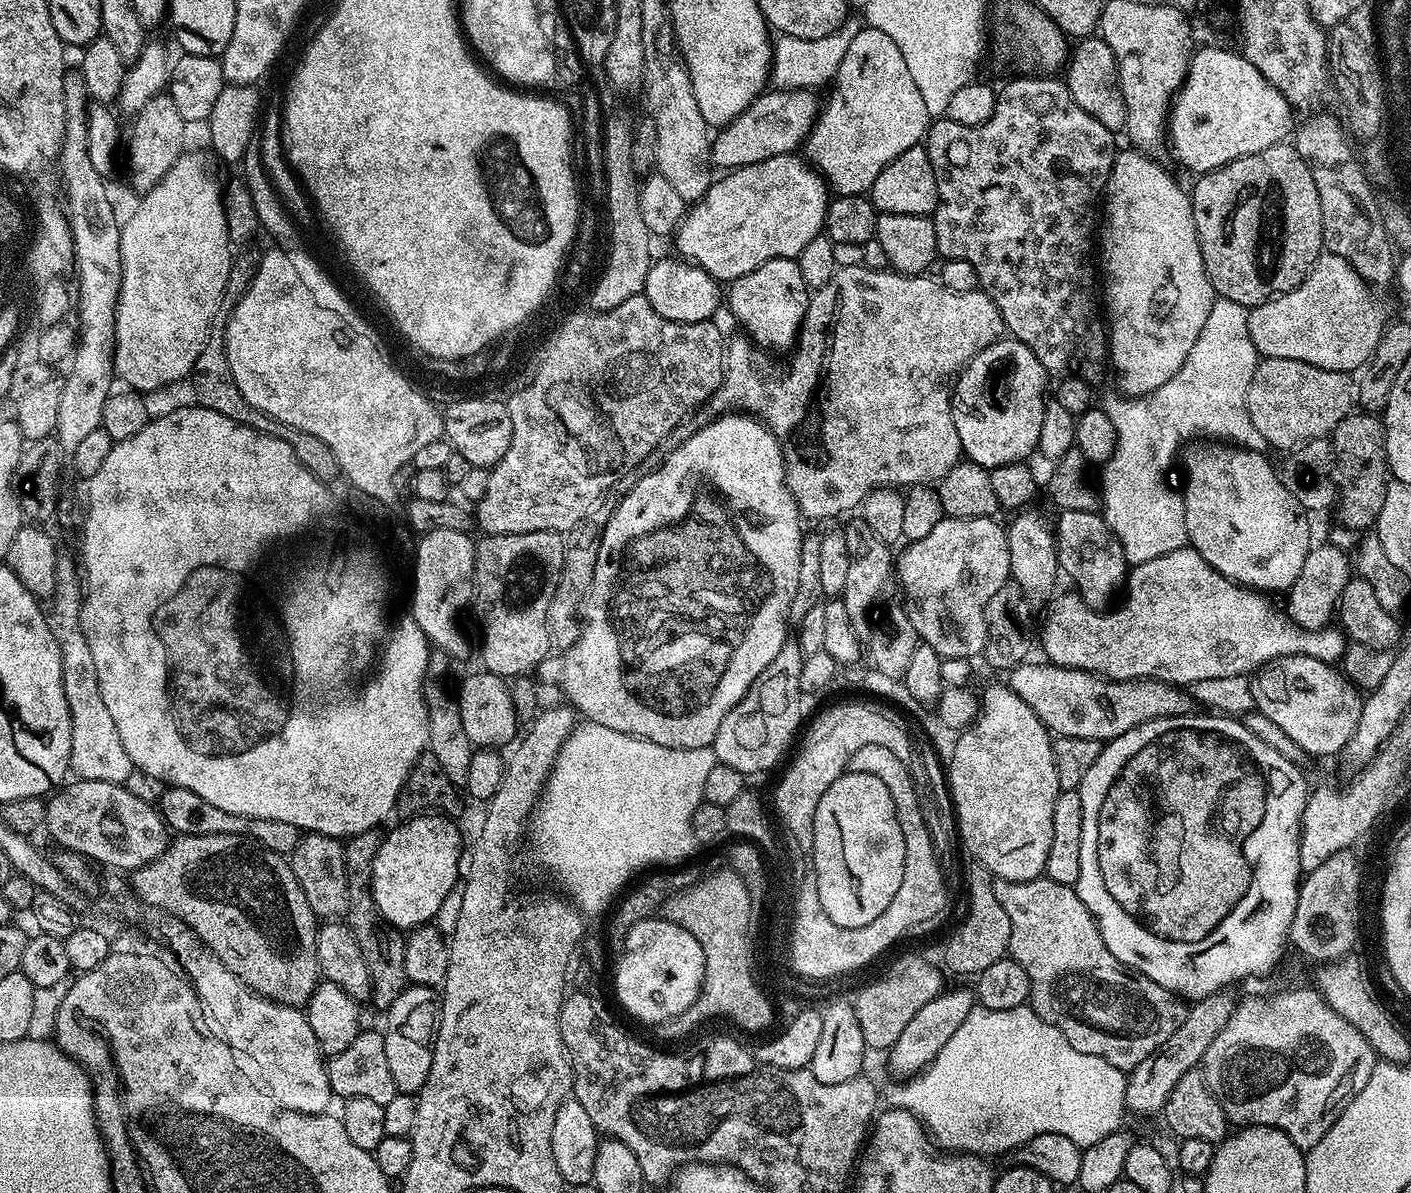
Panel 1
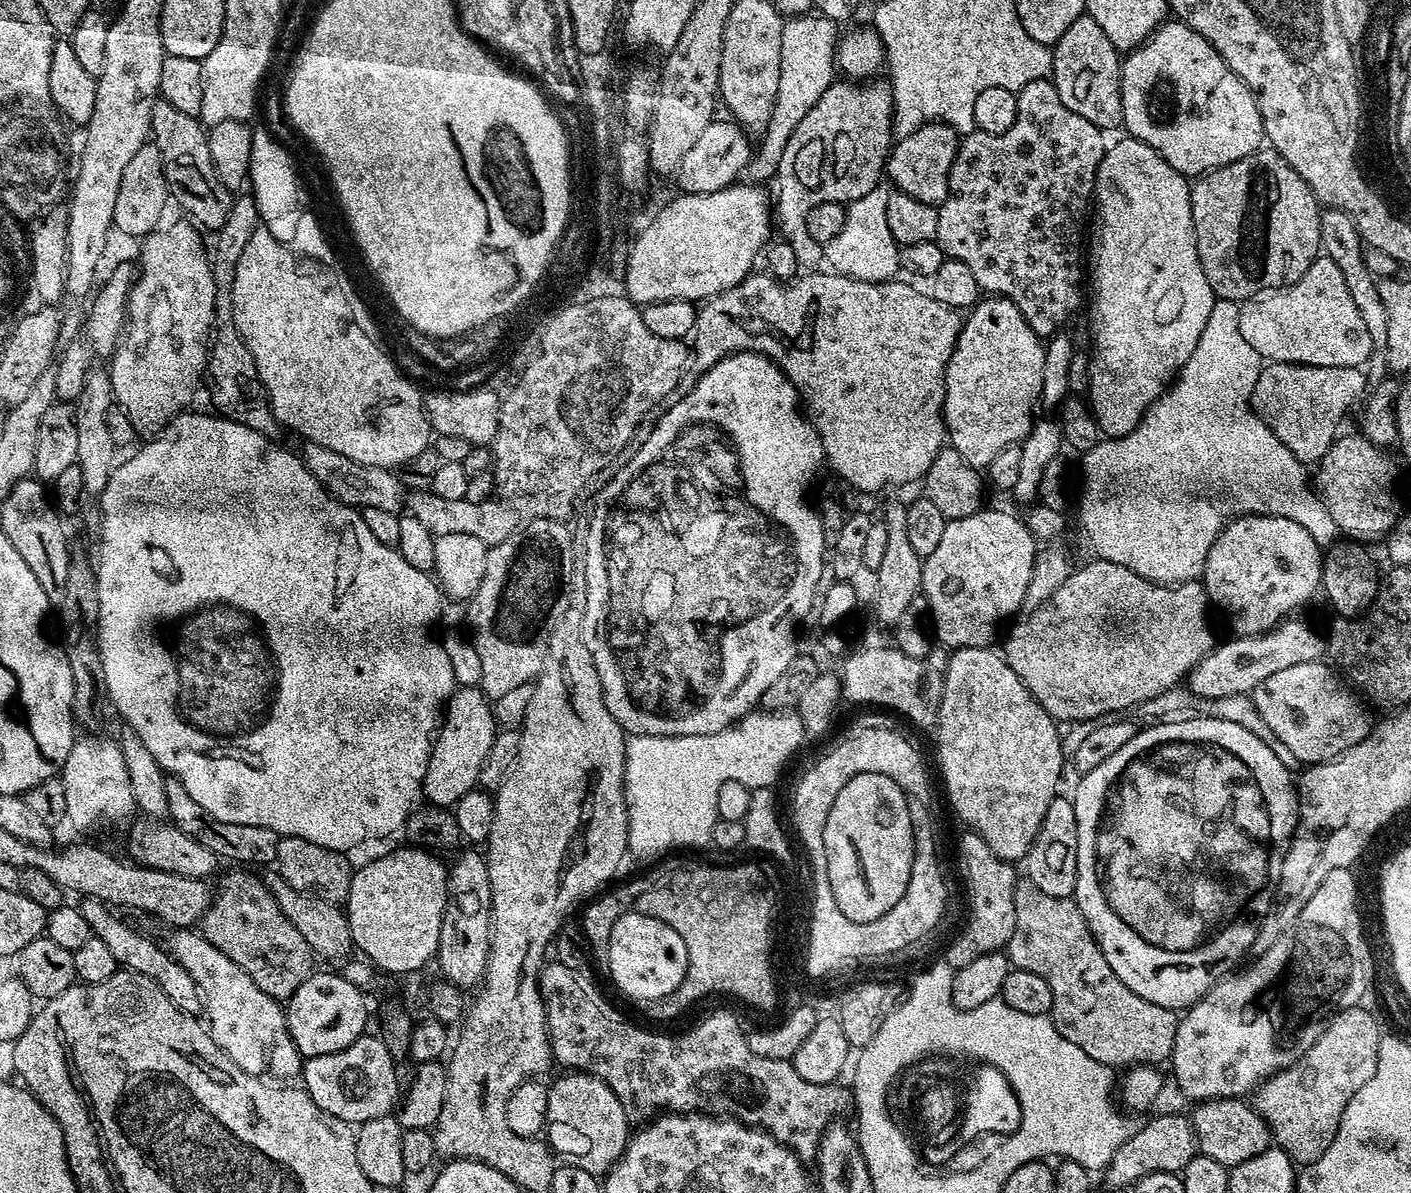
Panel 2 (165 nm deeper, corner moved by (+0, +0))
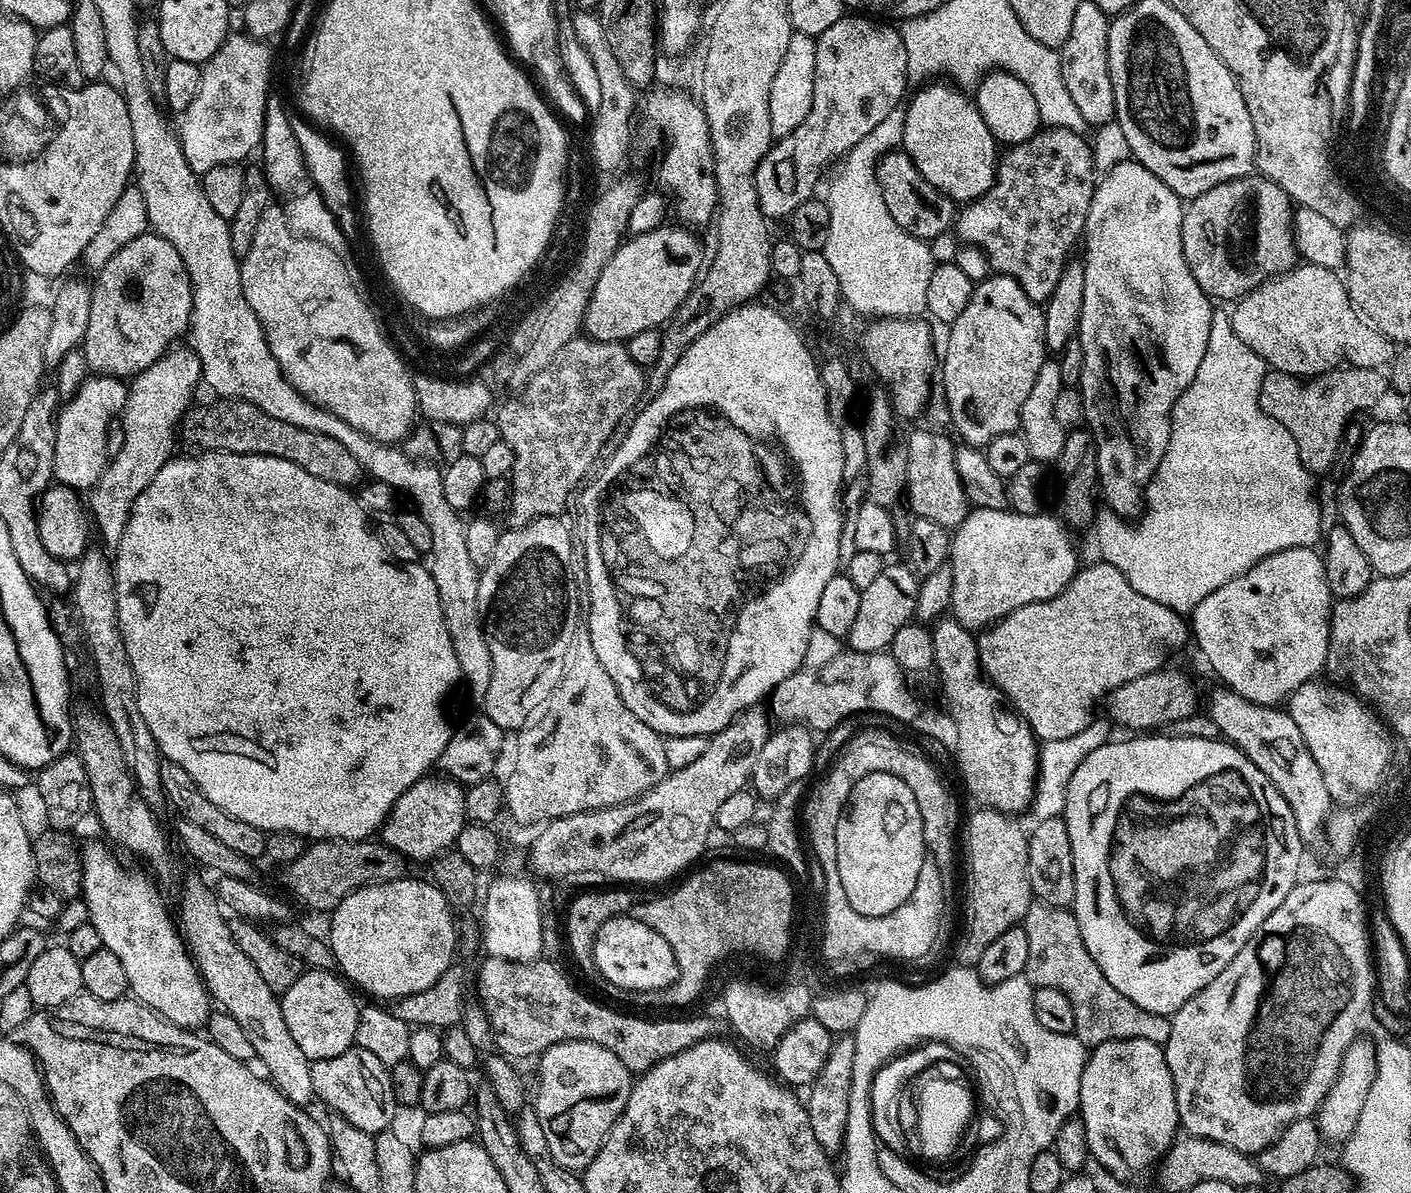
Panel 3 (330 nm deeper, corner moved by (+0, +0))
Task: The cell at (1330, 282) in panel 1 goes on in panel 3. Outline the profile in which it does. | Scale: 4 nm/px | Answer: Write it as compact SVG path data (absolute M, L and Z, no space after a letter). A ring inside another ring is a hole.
M1304 262L1289 271L1273 276L1264 284L1259 284L1253 292L1241 296L1239 300L1235 301L1233 308L1236 309L1231 309L1230 312L1234 334L1238 334L1238 338L1242 338L1242 342L1246 342L1246 346L1255 350L1264 359L1264 363L1269 369L1277 372L1289 372L1291 376L1311 378L1329 371L1334 364L1332 340L1336 343L1337 350L1344 352L1348 358L1347 363L1351 367L1383 369L1383 364L1385 367L1394 355L1394 345L1392 341L1386 339L1363 319L1355 320L1352 316L1342 317L1336 333L1332 336L1332 276L1334 276L1333 269Z

